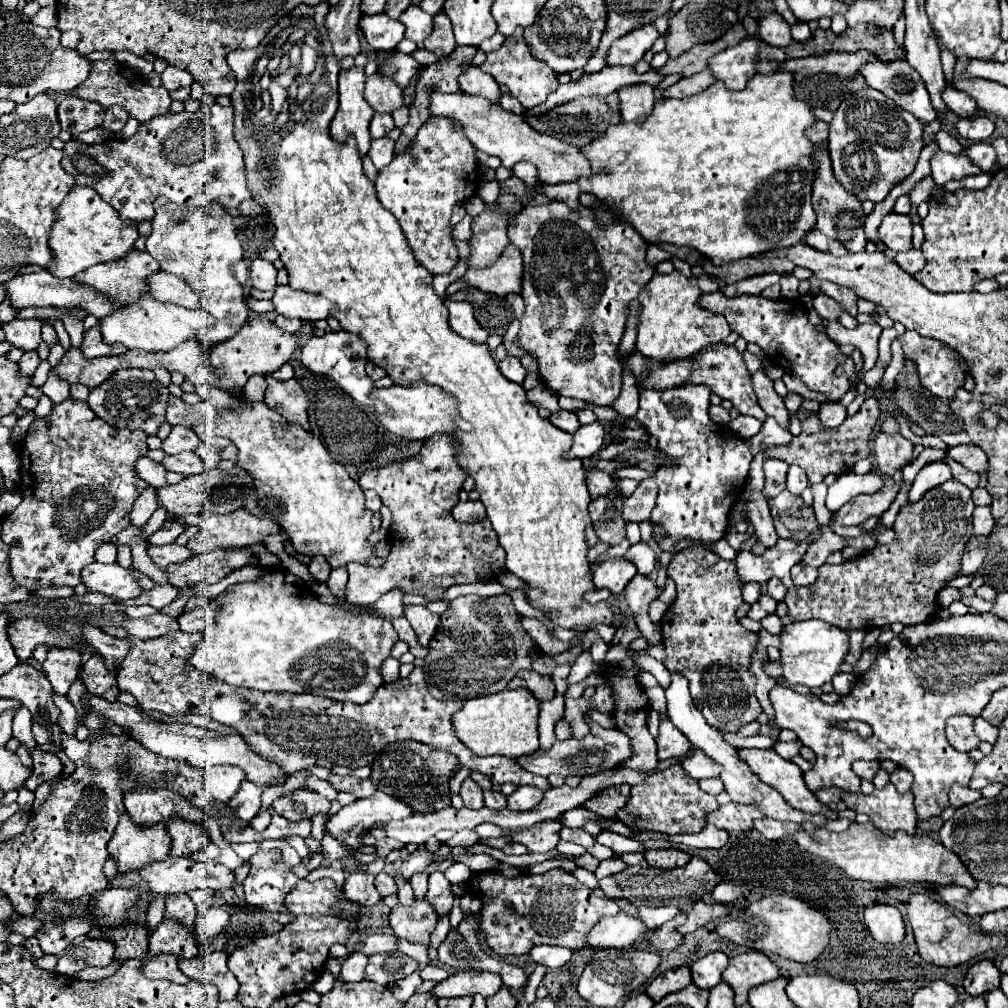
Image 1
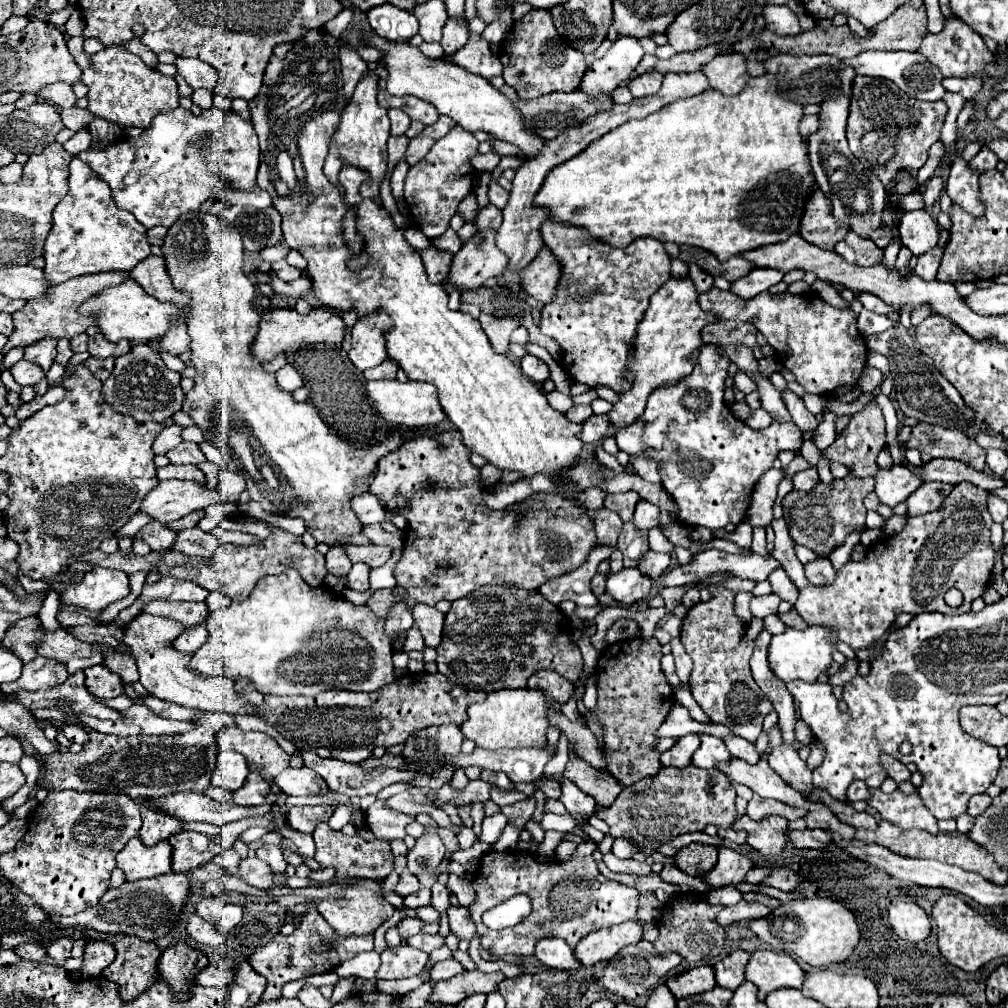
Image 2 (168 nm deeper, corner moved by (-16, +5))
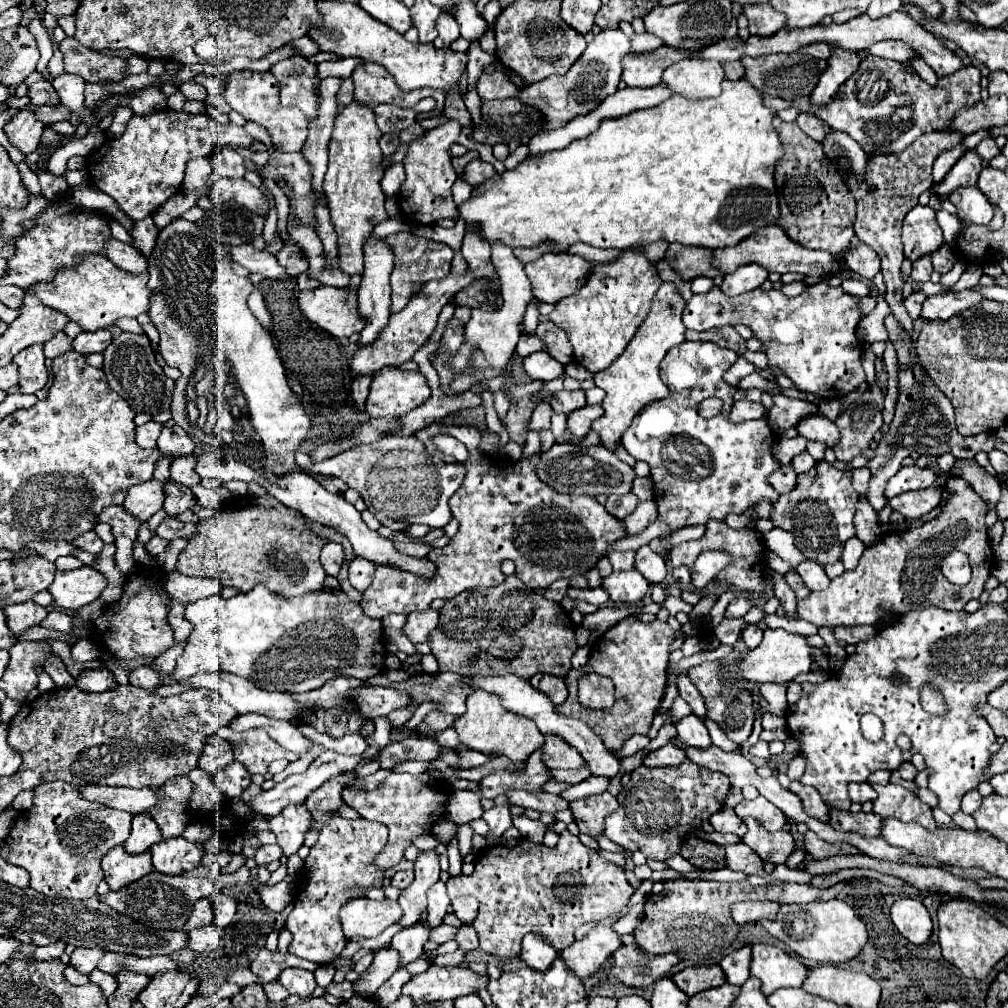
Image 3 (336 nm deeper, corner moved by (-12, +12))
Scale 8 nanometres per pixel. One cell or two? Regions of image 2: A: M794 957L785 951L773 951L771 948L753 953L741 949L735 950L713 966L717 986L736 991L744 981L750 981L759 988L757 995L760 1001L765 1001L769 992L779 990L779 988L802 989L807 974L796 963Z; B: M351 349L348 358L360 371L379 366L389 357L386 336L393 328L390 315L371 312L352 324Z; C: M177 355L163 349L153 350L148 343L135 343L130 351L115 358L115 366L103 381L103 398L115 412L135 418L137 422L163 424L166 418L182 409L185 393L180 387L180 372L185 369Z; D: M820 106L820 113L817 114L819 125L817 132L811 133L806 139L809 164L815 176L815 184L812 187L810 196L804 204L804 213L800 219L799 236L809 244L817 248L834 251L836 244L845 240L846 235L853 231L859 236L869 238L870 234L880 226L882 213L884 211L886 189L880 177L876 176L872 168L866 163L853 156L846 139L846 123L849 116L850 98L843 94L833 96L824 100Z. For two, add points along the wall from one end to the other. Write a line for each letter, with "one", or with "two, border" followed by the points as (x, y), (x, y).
A: two, border (751, 953), (744, 968), (746, 980)
B: one
C: two, border (157, 351), (158, 356), (168, 367), (179, 372)
D: two, border (815, 182), (831, 202), (832, 213), (839, 220), (846, 222), (851, 230)

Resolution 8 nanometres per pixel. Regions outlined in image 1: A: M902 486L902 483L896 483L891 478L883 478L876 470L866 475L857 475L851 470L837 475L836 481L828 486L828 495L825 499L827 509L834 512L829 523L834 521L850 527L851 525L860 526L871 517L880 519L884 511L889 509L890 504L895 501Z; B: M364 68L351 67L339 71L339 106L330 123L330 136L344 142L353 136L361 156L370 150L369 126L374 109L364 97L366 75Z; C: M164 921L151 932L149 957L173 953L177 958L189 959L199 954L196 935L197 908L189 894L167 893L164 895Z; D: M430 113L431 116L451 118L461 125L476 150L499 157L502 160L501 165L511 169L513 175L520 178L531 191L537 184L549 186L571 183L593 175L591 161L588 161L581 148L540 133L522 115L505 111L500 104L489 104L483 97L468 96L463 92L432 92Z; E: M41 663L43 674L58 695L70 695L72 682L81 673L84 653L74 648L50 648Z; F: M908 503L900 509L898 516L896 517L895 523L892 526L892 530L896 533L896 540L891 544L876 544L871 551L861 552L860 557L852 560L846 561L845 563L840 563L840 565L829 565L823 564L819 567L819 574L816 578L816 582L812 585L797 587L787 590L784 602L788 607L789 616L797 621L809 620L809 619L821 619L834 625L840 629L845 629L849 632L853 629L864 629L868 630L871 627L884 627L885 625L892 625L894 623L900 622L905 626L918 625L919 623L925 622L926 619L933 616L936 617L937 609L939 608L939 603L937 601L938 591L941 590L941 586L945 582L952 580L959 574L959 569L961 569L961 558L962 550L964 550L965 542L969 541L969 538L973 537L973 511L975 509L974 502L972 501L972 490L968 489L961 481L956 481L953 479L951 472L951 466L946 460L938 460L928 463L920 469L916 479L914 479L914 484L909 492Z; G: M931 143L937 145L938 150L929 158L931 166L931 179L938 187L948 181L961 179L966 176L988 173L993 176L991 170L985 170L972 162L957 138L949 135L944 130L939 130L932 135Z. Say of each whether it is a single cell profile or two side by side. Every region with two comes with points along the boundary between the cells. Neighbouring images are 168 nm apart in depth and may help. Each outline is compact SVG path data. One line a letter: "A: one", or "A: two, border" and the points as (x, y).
A: two, border (886, 479), (875, 492), (854, 496), (834, 512)
B: one
C: two, border (165, 916), (175, 918), (194, 930)
D: two, border (511, 169), (517, 163), (527, 161), (536, 169), (536, 179), (539, 183)
E: one
F: two, border (952, 478), (933, 486), (919, 499), (909, 502)
G: two, border (938, 148), (955, 153), (960, 152), (962, 149)

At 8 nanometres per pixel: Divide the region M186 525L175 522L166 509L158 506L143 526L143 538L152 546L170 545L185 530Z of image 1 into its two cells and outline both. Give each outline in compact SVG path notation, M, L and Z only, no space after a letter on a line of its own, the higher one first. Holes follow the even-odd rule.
M158 506L156 511L152 513L150 519L148 519L148 521L146 521L145 525L143 526L143 538L148 538L149 535L152 535L152 533L158 531L158 529L161 528L161 525L163 525L164 521L166 521L166 519L169 517L168 511Z
M169 517L158 531L148 536L147 543L152 546L170 545L171 543L175 543L185 528L186 525L175 522L172 517Z

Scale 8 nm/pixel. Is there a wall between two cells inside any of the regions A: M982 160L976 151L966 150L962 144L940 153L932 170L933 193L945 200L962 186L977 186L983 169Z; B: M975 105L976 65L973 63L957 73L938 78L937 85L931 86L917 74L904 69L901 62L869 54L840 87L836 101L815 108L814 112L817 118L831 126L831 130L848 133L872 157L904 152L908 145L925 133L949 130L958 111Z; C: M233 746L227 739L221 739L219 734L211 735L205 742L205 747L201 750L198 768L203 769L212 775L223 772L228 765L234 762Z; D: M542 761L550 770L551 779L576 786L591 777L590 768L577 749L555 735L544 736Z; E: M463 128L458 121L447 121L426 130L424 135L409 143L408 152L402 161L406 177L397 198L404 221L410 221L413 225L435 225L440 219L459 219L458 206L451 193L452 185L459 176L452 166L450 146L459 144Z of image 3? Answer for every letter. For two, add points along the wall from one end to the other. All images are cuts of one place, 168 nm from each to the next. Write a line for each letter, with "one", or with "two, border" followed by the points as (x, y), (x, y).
A: two, border (967, 150), (950, 168), (934, 185)
B: one
C: one
D: two, border (587, 766), (578, 769), (552, 768), (550, 770)
E: one

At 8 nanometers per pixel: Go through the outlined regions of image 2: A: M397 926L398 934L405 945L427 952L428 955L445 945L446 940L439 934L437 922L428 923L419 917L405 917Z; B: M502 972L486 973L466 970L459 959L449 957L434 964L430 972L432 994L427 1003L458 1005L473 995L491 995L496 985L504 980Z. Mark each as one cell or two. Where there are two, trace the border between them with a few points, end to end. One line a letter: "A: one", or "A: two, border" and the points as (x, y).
A: two, border (438, 934), (419, 933), (407, 938), (403, 942)
B: two, border (464, 968), (460, 973), (433, 983)

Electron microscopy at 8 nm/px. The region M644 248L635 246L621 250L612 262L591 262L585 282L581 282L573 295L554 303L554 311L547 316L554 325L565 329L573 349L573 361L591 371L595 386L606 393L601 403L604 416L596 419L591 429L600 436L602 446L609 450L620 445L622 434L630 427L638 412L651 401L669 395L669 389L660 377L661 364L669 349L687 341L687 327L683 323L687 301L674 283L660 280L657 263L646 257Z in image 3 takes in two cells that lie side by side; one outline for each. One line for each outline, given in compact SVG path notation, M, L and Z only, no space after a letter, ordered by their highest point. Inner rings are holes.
M635 246L621 250L612 262L591 262L591 269L585 282L581 282L573 295L563 297L554 303L554 311L547 316L554 325L565 329L573 349L573 361L593 374L608 369L608 366L622 354L648 315L654 294L663 283L657 271L657 263L646 257L644 248Z
M672 282L661 283L654 294L650 310L634 337L621 355L605 371L593 374L595 386L605 391L601 406L604 416L592 423L592 430L600 436L601 444L613 450L620 445L622 434L630 427L634 416L651 401L658 401L669 395L669 389L660 377L662 361L672 347L687 341L687 327L683 323L684 300L679 288Z

